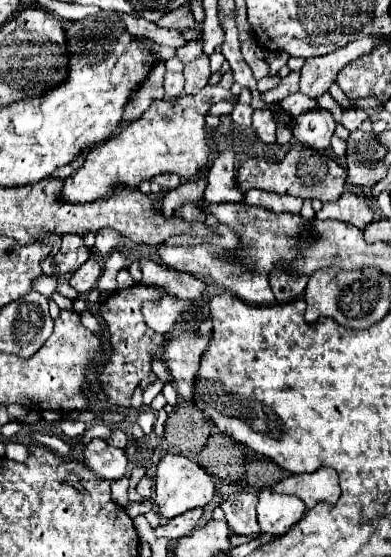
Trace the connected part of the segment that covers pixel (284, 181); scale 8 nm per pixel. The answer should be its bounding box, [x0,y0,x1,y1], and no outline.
[237,145,347,203]

